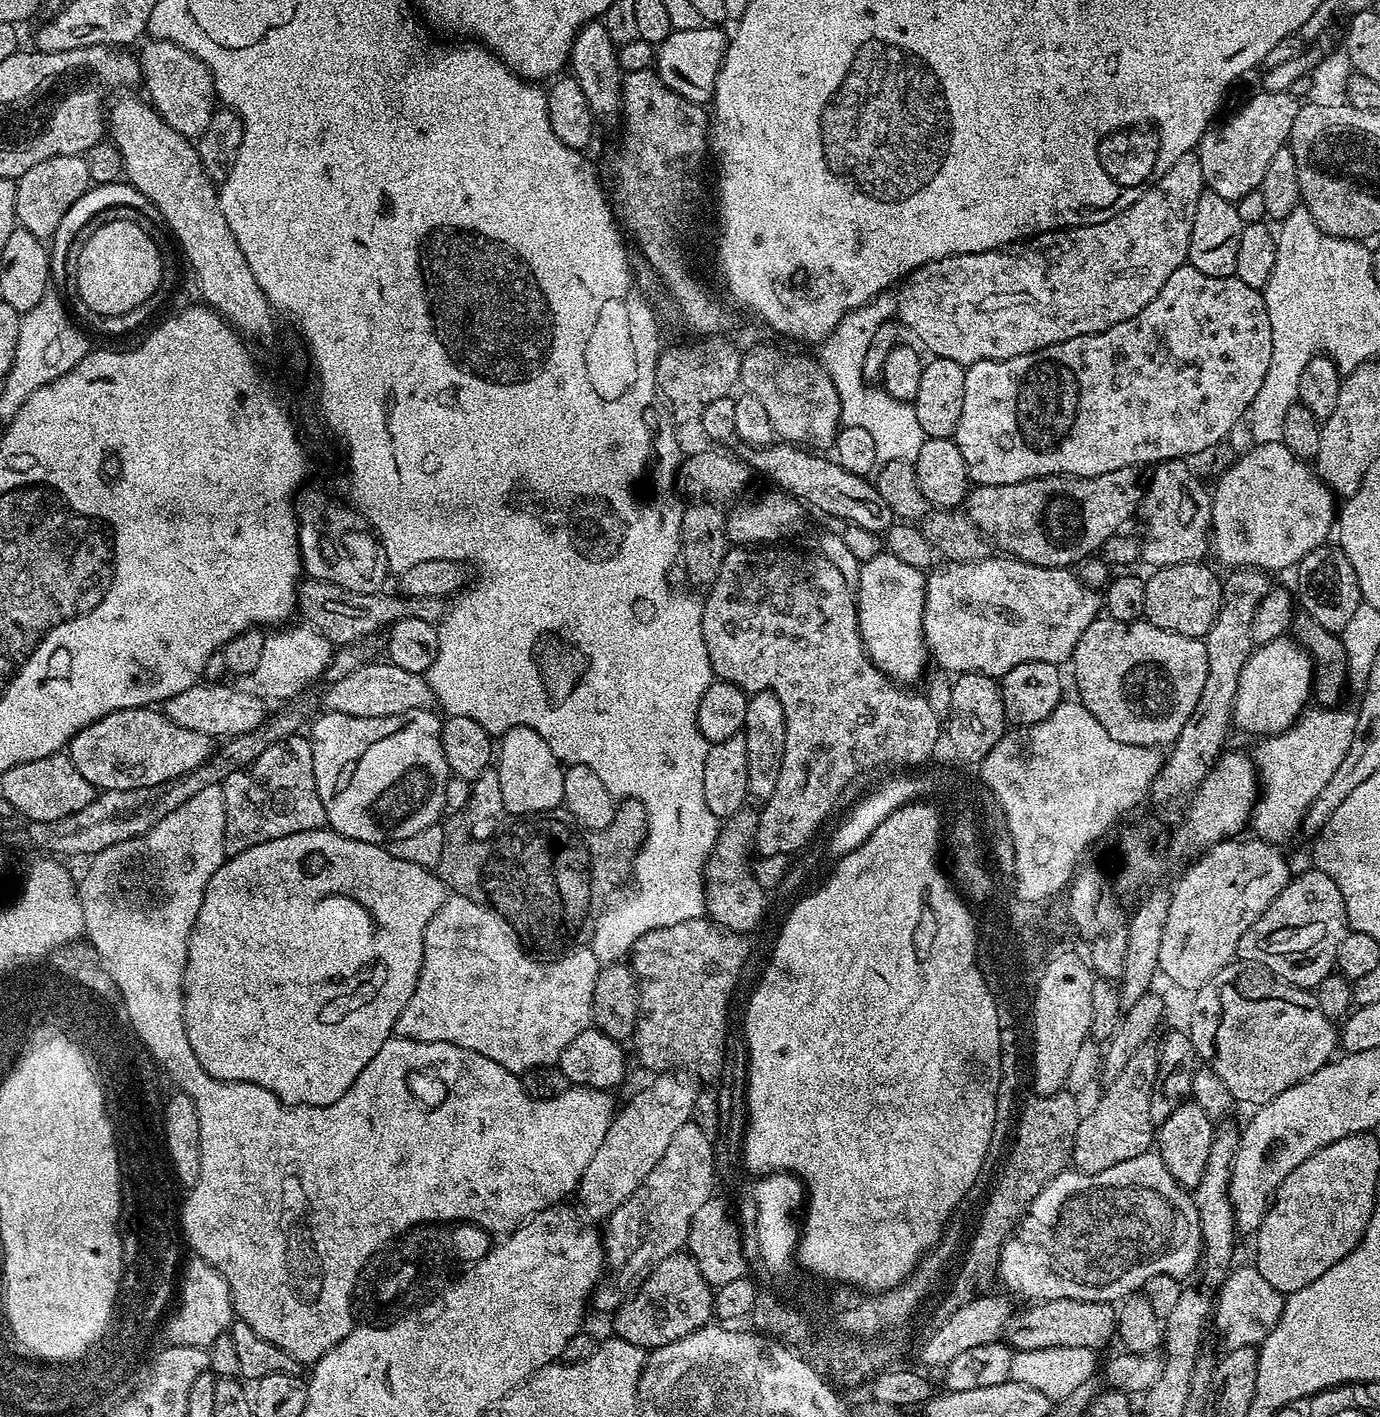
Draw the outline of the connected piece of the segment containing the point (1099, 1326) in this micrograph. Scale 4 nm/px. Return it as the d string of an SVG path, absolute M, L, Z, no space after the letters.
M1041 1300L1033 1303L1025 1312L1017 1311L1004 1328L1003 1339L1009 1348L1017 1352L1042 1350L1054 1346L1082 1346L1100 1350L1103 1344L1113 1343L1116 1336L1117 1309L1102 1302L1078 1302L1077 1300Z

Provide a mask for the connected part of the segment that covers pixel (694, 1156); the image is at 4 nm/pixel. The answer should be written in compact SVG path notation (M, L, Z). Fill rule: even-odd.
M696 1122L678 1126L670 1146L666 1146L666 1154L658 1158L658 1166L646 1174L638 1190L606 1221L608 1229L602 1232L606 1271L594 1296L594 1308L615 1313L658 1262L687 1245L690 1222L694 1222L694 1214L714 1195L712 1183L717 1180L713 1137L708 1137Z

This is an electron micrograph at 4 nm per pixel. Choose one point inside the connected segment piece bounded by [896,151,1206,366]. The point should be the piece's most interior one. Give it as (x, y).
(999, 304)

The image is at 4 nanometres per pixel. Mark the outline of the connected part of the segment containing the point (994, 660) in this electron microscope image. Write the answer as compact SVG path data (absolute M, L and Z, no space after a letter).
M1004 554L986 560L941 565L927 573L922 630L931 659L935 663L937 660L948 674L981 672L999 678L1014 670L1014 666L1022 666L1022 662L1037 660L1063 665L1063 660L1064 663L1071 661L1078 638L1086 634L1086 626L1093 624L1102 612L1101 593L1086 587L1068 568L1043 568Z

